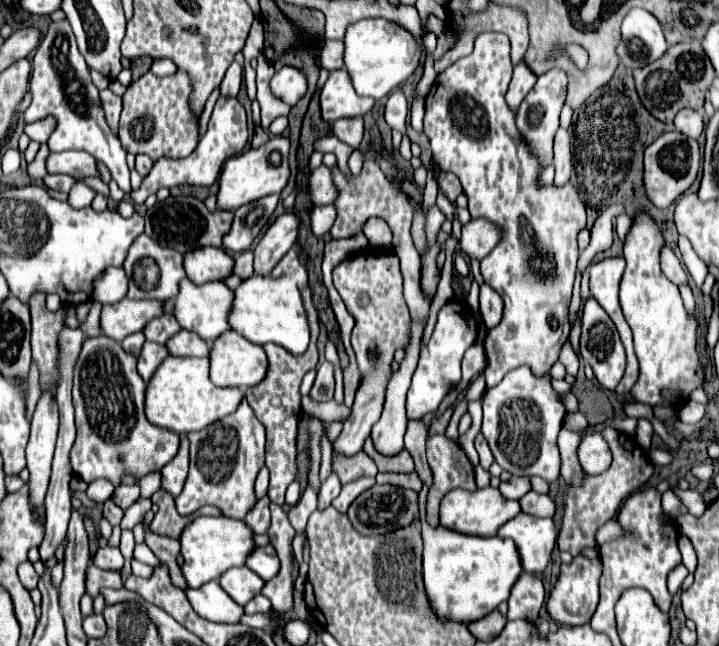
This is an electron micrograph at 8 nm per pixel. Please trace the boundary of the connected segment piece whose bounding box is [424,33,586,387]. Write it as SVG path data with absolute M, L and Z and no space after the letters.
M480 33L476 37L476 43L474 43L474 51L468 55L468 57L462 57L458 59L454 65L450 65L446 71L442 71L428 97L426 97L426 115L424 115L424 133L428 135L430 139L430 149L432 149L432 155L434 159L438 161L440 169L448 169L452 173L458 175L462 187L464 187L464 193L468 197L468 209L470 209L470 215L472 217L486 217L490 221L494 221L496 225L504 227L504 239L492 249L490 255L486 255L482 261L480 261L480 273L484 277L484 283L488 283L490 287L494 287L502 301L504 301L504 315L502 315L502 321L488 331L486 339L484 339L484 349L486 349L486 381L488 381L488 387L494 387L502 381L502 377L516 369L518 365L530 365L534 375L544 375L550 371L550 367L558 361L558 355L560 355L560 349L562 345L568 341L568 335L570 335L570 321L568 321L568 307L570 307L570 299L572 299L573 285L576 277L576 261L578 261L578 243L576 243L576 235L578 231L586 225L586 203L582 201L580 197L580 191L572 185L572 183L566 183L562 187L558 185L540 185L538 183L538 177L542 173L542 165L538 161L538 155L530 149L528 141L522 137L522 133L518 131L516 127L516 113L508 107L506 103L506 91L508 91L508 85L510 85L510 79L512 79L512 61L510 61L510 43L508 43L508 37L504 33Z

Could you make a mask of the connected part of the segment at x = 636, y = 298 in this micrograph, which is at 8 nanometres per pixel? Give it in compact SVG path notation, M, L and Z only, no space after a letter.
M638 211L624 239L626 271L620 283L622 313L634 333L634 349L640 361L640 377L632 395L640 403L664 405L660 391L674 389L688 393L702 385L702 367L696 353L696 319L690 319L678 287L660 269L660 251L666 245L660 225L652 215Z

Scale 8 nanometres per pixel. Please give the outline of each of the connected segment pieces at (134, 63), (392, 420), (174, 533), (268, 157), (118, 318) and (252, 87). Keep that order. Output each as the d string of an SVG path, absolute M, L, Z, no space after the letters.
M142 55L142 57L136 57L136 59L124 59L122 61L124 67L130 67L132 73L134 73L134 79L138 79L142 73L146 73L152 65L152 57L150 55Z
M412 323L412 343L406 347L406 359L400 363L400 369L392 375L390 383L388 383L388 391L386 391L386 401L384 401L384 411L380 421L372 427L372 441L374 447L380 455L384 457L394 457L404 449L404 433L408 427L408 419L406 419L406 409L404 409L404 401L406 401L406 391L410 387L410 379L412 373L416 369L418 363L418 355L420 355L420 339L422 339L422 329L426 323Z
M158 489L152 495L152 503L158 505L158 513L154 515L154 523L150 523L150 531L156 535L170 537L170 539L180 539L182 531L186 529L186 525L192 523L192 519L216 513L214 507L202 507L200 511L196 511L188 517L182 517L182 515L178 515L178 511L174 507L174 497L164 489Z
M272 137L268 143L260 145L258 149L248 149L224 165L220 175L220 191L218 191L218 207L220 209L236 209L256 199L262 199L272 193L282 193L288 179L290 179L290 165L288 165L288 151L290 139L288 137Z
M122 299L120 303L104 305L100 327L104 335L122 341L124 337L142 331L146 323L160 317L164 313L164 301L158 299L144 299L144 301L132 301Z
M246 65L246 69L244 69L244 81L248 87L248 95L254 101L256 99L256 71L250 65Z

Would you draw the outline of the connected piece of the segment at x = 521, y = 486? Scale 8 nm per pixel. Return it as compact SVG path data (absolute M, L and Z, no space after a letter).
M512 477L510 481L500 483L500 491L506 495L506 499L522 499L532 489L528 477Z

